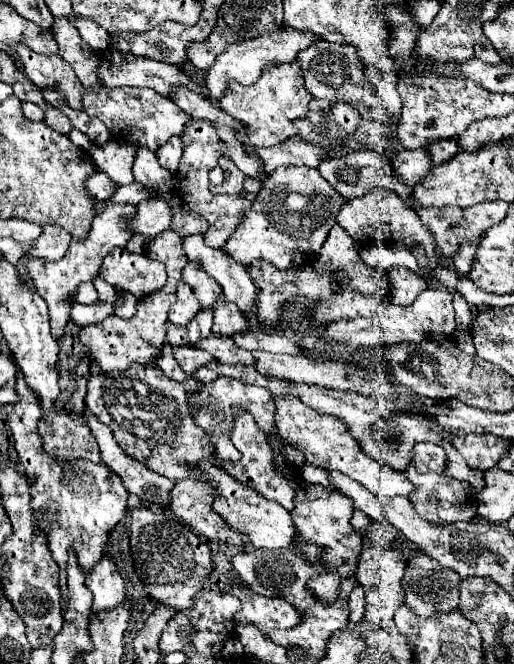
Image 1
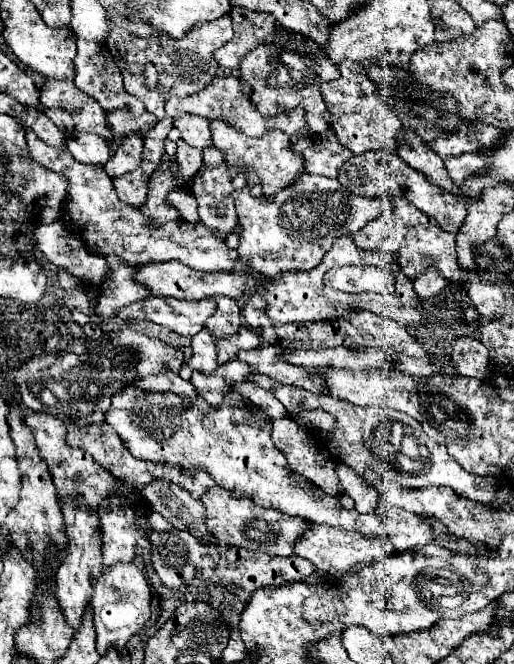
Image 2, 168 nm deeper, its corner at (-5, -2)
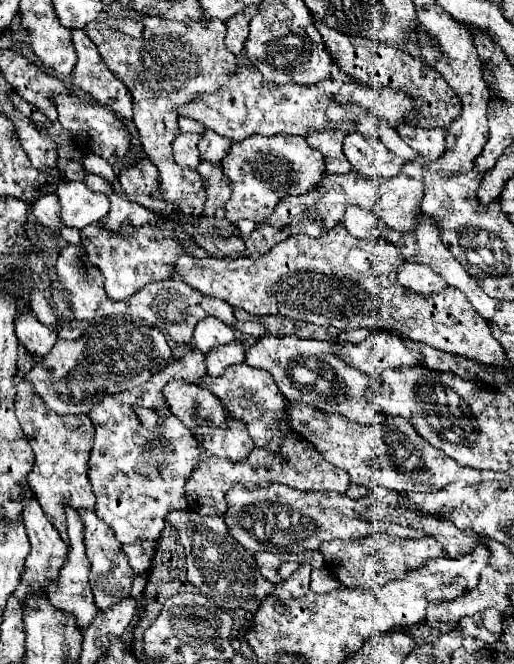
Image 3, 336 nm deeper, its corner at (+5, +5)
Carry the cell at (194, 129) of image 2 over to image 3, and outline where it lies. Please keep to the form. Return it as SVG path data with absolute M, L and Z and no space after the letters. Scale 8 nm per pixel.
M204 132L204 140L200 140L200 158L220 166L222 158L230 152L230 140L224 136L216 136L216 132Z

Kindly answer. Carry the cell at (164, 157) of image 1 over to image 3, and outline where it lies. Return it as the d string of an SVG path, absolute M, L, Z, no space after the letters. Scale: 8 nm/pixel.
M178 134L172 142L174 148L174 158L180 166L188 166L192 170L198 168L200 164L200 154L198 154L198 142L202 140L202 134Z

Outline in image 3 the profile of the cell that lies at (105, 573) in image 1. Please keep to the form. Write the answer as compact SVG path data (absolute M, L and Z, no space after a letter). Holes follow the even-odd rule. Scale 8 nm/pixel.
M194 348L176 360L174 366L153 374L146 384L140 384L134 390L108 394L88 412L96 428L96 440L88 460L88 476L96 496L94 510L114 530L120 544L132 544L136 538L158 540L166 526L166 516L174 510L188 510L184 486L192 470L206 458L206 454L188 428L170 412L162 390L174 378L180 378L186 384L200 384L204 376L204 354L196 352ZM136 406L152 408L158 416L165 418L162 431L144 430L133 409ZM170 446L176 448L176 460L165 460L165 452Z

